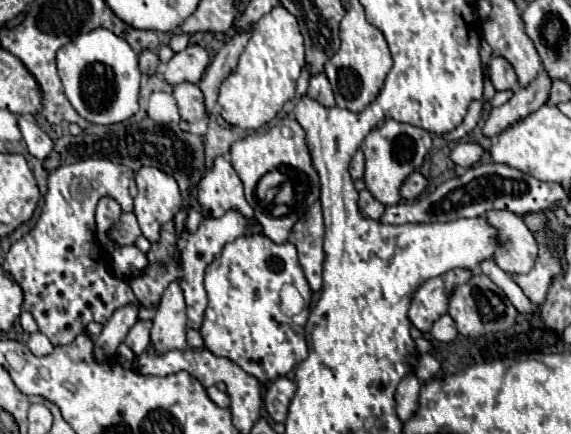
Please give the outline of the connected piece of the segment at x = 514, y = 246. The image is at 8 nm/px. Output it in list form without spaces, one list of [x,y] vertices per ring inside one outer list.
[[[489,211],[485,219],[497,227],[501,237],[507,241],[507,245],[495,253],[495,263],[507,275],[529,273],[535,265],[539,247],[535,235],[529,231],[523,219],[511,211]]]

